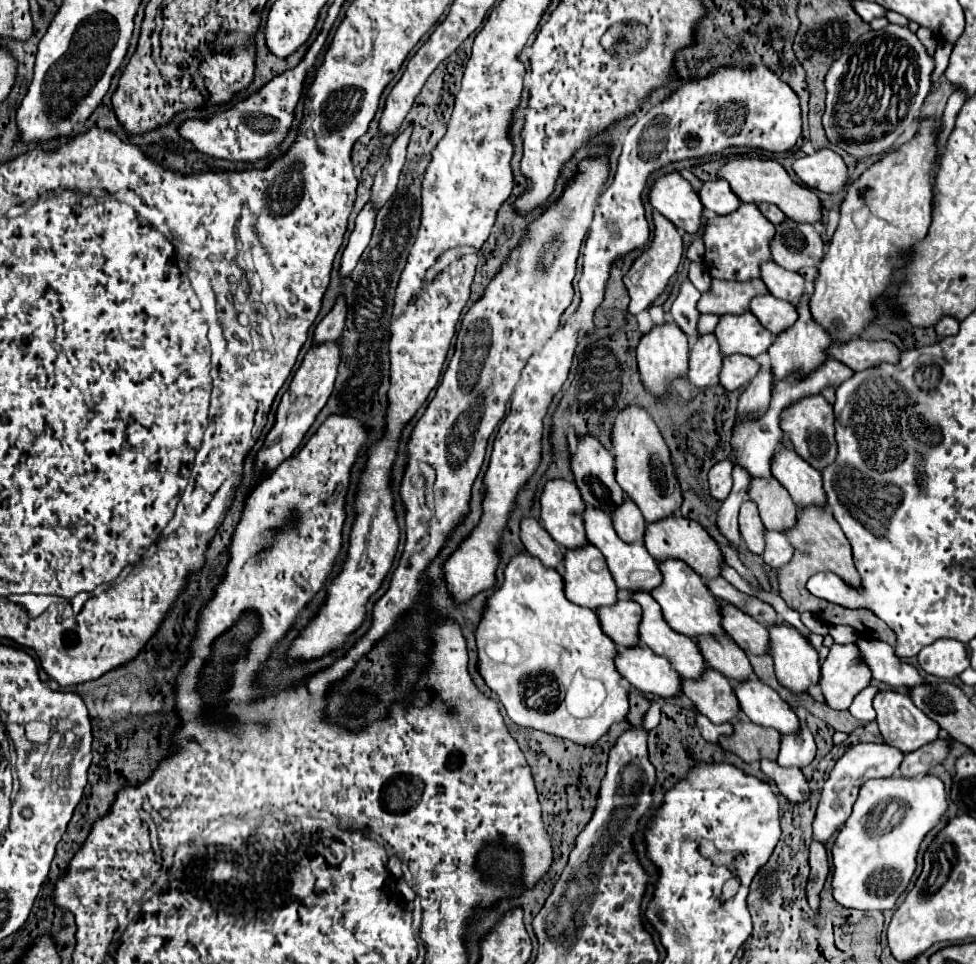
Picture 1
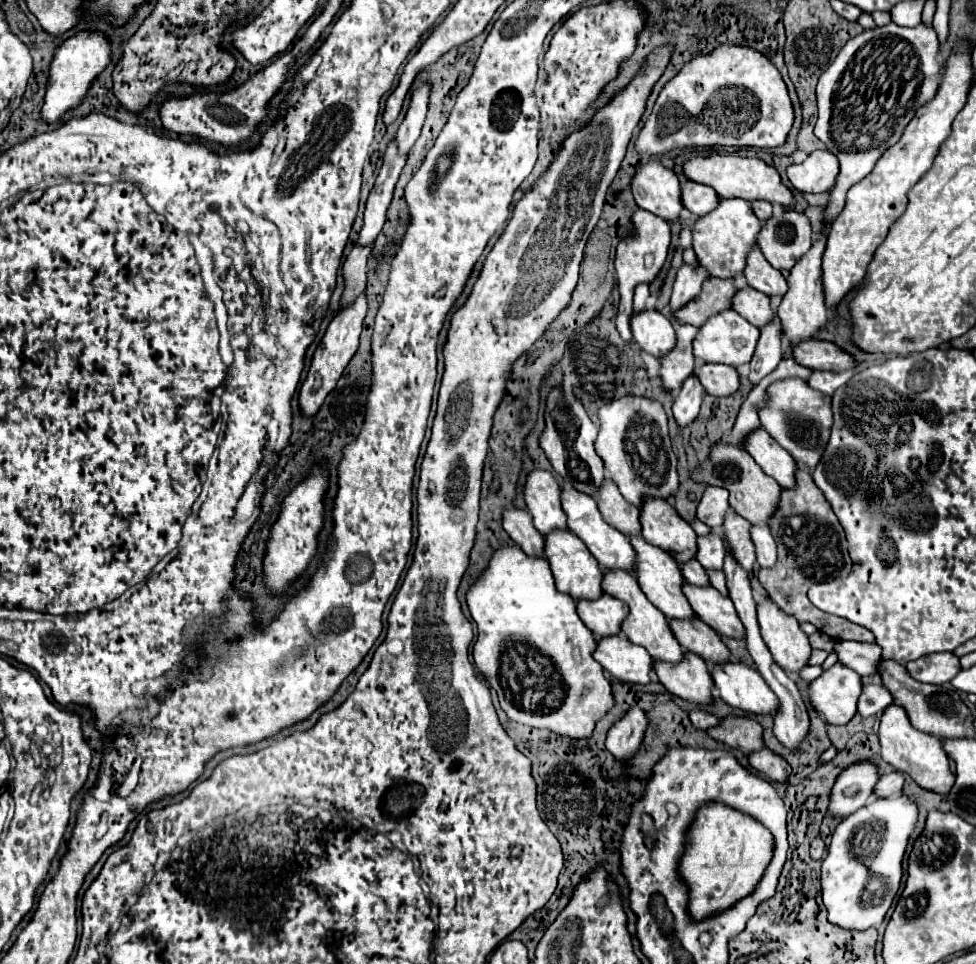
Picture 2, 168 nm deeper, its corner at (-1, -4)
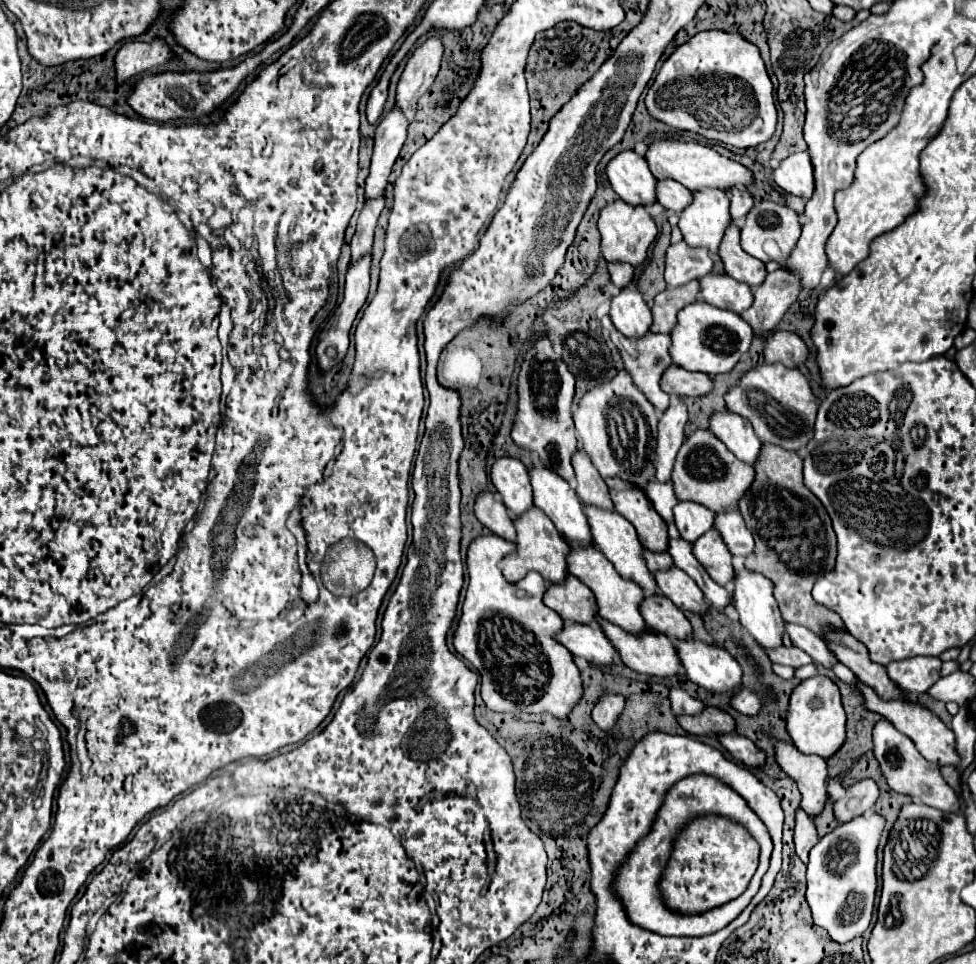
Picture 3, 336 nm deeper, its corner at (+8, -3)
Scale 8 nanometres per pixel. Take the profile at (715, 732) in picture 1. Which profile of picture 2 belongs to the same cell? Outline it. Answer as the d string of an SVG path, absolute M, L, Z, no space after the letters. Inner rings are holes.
M700 709L690 711L688 717L690 717L690 721L692 721L698 729L704 729L704 731L706 731L708 727L714 727L714 725L718 723L718 717L716 717L716 715L712 715L712 713L708 713L708 711L700 711Z

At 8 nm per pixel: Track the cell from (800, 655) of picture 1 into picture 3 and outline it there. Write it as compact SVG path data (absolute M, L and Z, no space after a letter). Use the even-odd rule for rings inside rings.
M749 570L735 574L735 592L733 592L735 610L739 614L739 622L751 632L751 636L765 648L765 650L777 650L783 646L783 634L787 622L779 614L779 604L773 596L773 582L763 578L763 574L755 574Z

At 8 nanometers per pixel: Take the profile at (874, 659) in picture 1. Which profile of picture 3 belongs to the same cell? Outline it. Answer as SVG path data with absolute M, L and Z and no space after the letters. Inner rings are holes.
M787 624L787 634L791 636L795 646L805 650L813 658L813 662L817 662L829 670L833 668L833 664L837 664L837 658L829 652L829 646L825 646L825 640L819 638L817 634L813 634L811 630L807 630L805 626Z

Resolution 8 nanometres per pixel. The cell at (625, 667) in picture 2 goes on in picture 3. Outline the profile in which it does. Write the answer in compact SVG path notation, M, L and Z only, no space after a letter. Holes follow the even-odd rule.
M599 622L565 624L557 640L567 646L573 656L581 656L595 666L611 666L617 660L617 650L611 640L607 640Z

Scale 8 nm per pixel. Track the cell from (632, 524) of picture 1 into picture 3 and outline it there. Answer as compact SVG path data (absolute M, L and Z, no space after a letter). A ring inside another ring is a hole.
M577 450L573 456L573 462L575 462L573 468L577 474L577 496L581 498L581 502L589 506L601 506L601 510L615 512L607 484L591 464L589 456L583 450Z

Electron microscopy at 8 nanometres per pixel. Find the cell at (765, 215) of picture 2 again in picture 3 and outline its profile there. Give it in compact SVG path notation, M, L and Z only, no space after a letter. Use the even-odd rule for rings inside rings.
M731 188L729 200L731 200L731 216L733 216L735 224L743 226L745 216L749 214L749 210L753 206L753 196L743 188Z

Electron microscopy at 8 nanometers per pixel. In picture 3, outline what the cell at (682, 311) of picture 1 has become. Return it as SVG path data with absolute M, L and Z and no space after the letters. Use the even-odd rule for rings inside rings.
M685 242L671 244L665 260L665 282L669 288L679 288L693 278L711 272L713 260L703 248L689 248Z

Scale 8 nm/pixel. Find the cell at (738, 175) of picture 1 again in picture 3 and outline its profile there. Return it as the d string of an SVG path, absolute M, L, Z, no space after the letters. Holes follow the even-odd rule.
M661 140L653 142L647 152L647 162L657 180L677 180L689 190L717 188L727 192L731 186L749 186L753 182L753 172L739 162L733 162L709 146L701 146L697 142L679 142L679 140Z

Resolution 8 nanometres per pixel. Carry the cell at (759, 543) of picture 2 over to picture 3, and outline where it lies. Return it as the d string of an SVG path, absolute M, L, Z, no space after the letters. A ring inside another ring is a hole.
M739 510L719 512L715 516L713 528L719 530L721 538L725 540L725 544L733 556L749 556L755 550L755 540L751 536L751 532L747 530Z

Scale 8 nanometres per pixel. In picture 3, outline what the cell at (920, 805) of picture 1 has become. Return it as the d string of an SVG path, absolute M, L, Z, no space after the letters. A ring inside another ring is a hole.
M861 814L851 822L839 824L809 852L805 896L813 912L813 922L825 928L835 942L849 942L869 928L877 892L877 848L885 822L881 814ZM843 906L847 906L847 916L851 916L847 922L841 918Z

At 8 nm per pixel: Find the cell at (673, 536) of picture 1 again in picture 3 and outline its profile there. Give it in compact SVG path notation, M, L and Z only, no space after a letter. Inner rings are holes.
M609 478L607 484L615 510L635 526L641 544L651 552L667 552L667 522L657 514L645 492L637 486L629 486L629 482L623 482L619 478Z

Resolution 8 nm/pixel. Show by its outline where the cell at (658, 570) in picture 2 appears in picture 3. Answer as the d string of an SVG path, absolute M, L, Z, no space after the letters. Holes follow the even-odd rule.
M585 506L585 514L589 518L589 524L591 524L591 532L593 532L593 540L597 544L597 548L613 562L615 570L631 580L631 582L637 582L647 594L655 596L657 594L657 586L655 586L655 578L653 578L653 572L647 570L647 564L643 562L643 544L639 542L639 536L635 534L635 528L631 526L631 522L627 522L621 514L617 512L607 512L607 510L601 510L601 508L595 508L595 506Z

